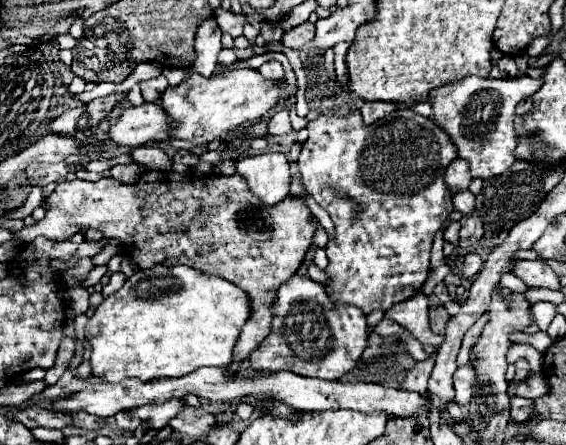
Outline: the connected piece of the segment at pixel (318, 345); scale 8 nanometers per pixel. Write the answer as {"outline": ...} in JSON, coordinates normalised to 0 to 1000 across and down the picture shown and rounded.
{"outline":[[[518,618],[507,636],[500,636],[479,699],[479,748],[440,798],[443,829],[454,843],[514,834],[535,847],[595,856],[627,829],[641,784],[648,780],[645,708],[624,685],[585,685],[574,663],[574,645],[546,622]]]}

